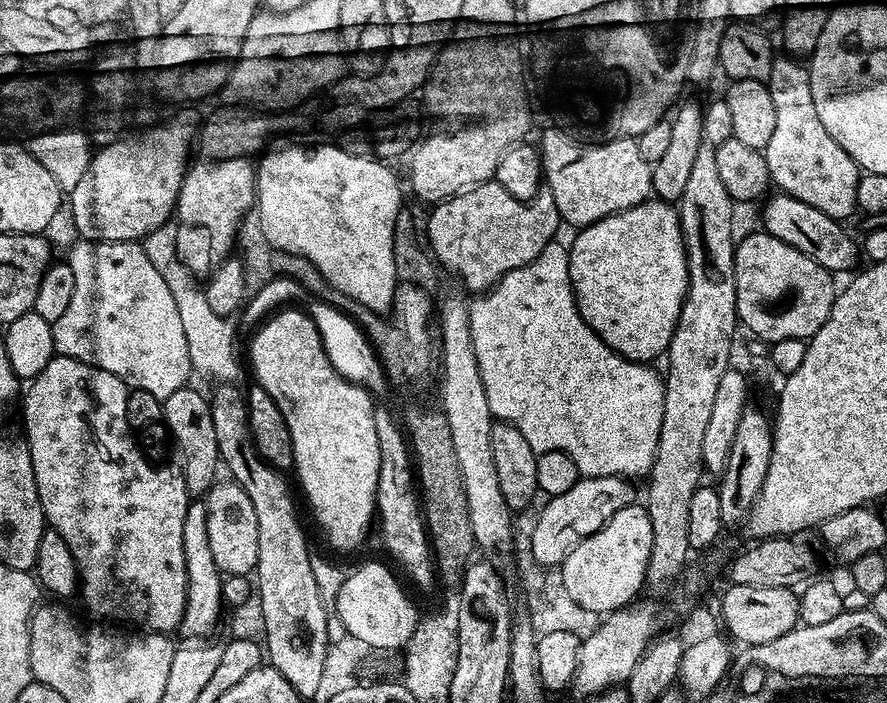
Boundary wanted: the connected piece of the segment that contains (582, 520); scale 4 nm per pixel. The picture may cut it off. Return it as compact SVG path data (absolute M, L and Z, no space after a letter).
M585 476L577 484L570 486L570 490L566 490L566 494L551 497L547 501L548 505L541 510L540 514L538 513L538 517L535 519L532 536L533 558L548 570L563 565L564 559L568 557L570 550L574 550L574 546L578 546L578 542L590 538L590 534L602 530L602 526L614 513L634 503L637 496L635 490L632 489L632 484L631 479L623 476Z

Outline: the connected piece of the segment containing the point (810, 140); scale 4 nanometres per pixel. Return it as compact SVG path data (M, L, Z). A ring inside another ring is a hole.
M777 55L770 66L766 83L770 98L774 98L774 114L778 114L778 119L774 121L774 134L762 149L766 166L770 166L773 185L785 196L810 202L810 206L822 210L822 214L830 214L830 218L847 221L847 216L857 211L856 187L862 170L856 165L854 158L850 158L850 154L846 154L846 150L842 150L842 146L838 146L838 142L834 142L834 138L826 134L826 126L822 126L822 121L818 119L818 110L814 110L814 94L810 94L810 74L807 67L791 55Z

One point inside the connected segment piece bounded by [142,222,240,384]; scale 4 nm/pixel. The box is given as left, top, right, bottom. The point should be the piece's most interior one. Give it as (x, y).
(210, 337)

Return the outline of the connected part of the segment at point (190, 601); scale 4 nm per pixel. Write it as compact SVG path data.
M196 498L189 503L186 510L186 526L182 530L182 550L186 554L186 574L188 575L188 593L182 622L178 629L184 638L208 638L216 628L216 619L220 616L222 574L216 568L210 554L210 538L206 534L208 511L203 499Z

